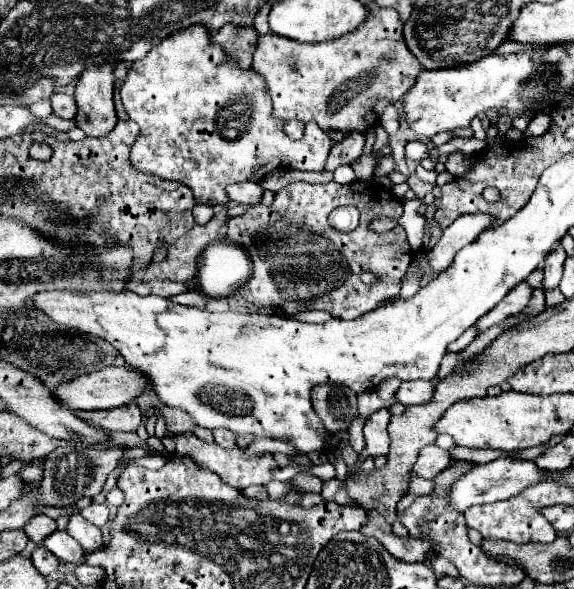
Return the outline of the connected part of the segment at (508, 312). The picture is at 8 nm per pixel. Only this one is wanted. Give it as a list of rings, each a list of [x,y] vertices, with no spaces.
[[[528,282],[512,288],[512,292],[508,292],[508,296],[504,296],[504,300],[492,312],[488,312],[488,316],[482,316],[480,324],[476,324],[480,328],[480,332],[484,332],[486,328],[498,324],[500,320],[504,320],[508,316],[514,316],[514,314],[522,312],[530,302],[532,292],[534,292],[534,288]]]

